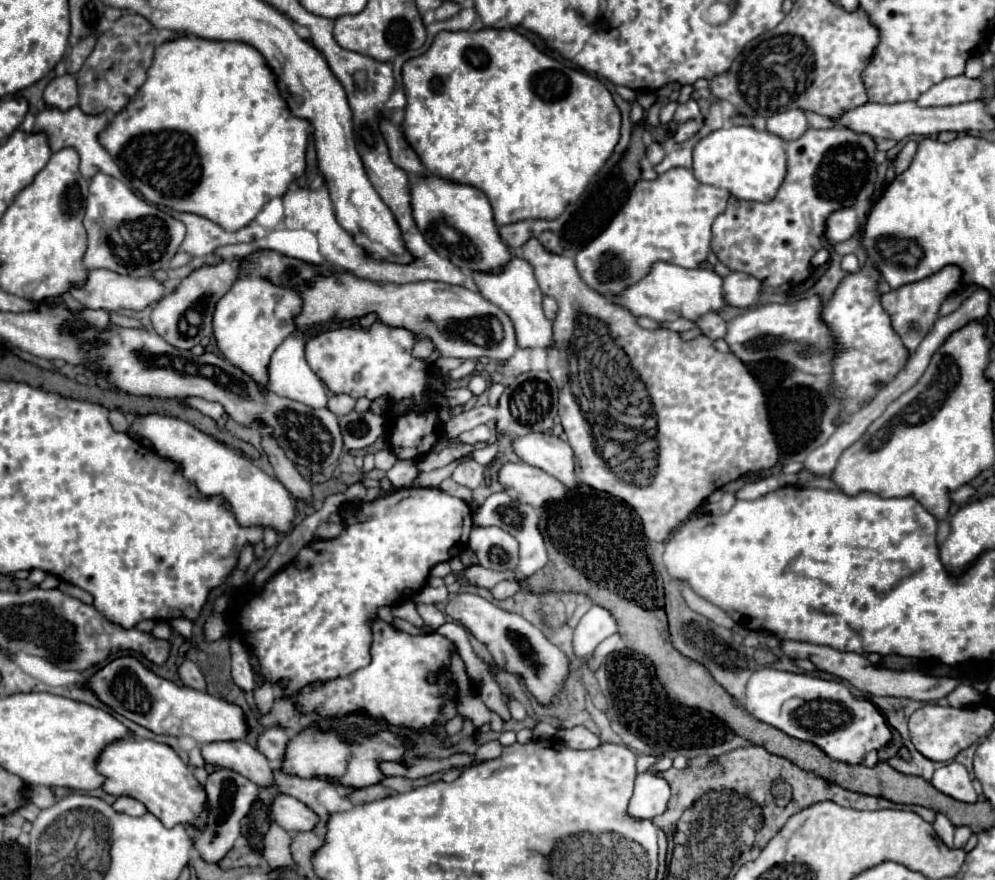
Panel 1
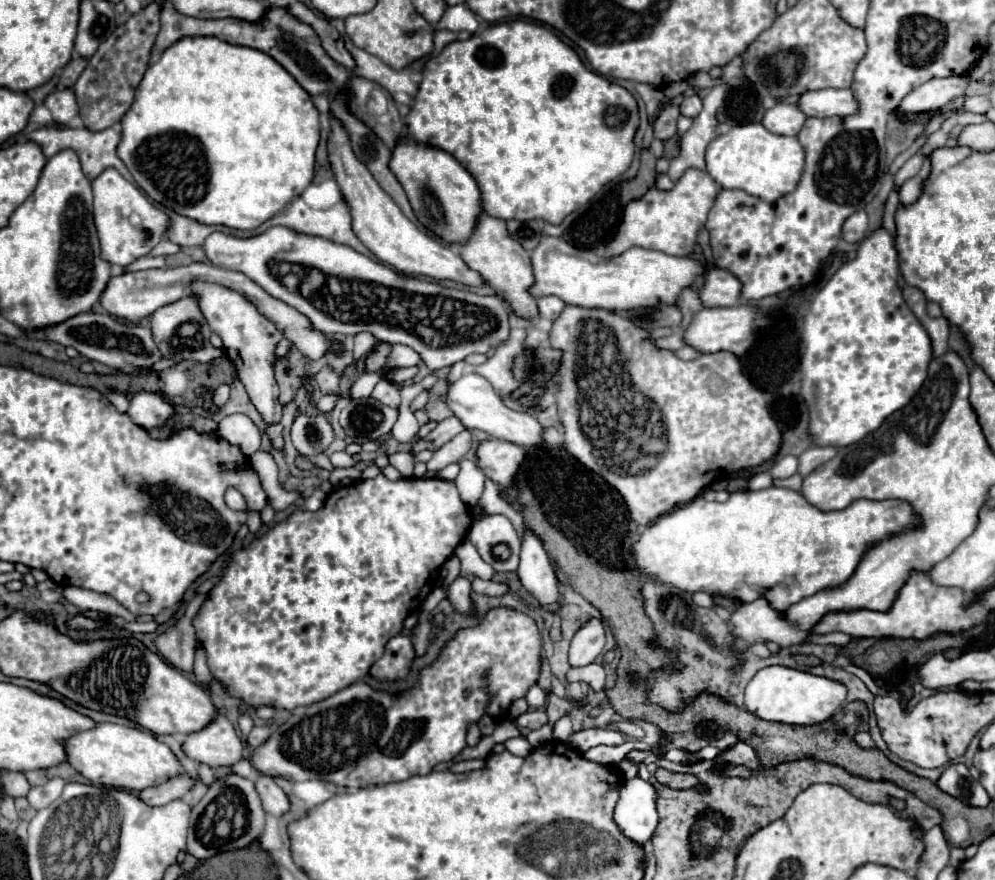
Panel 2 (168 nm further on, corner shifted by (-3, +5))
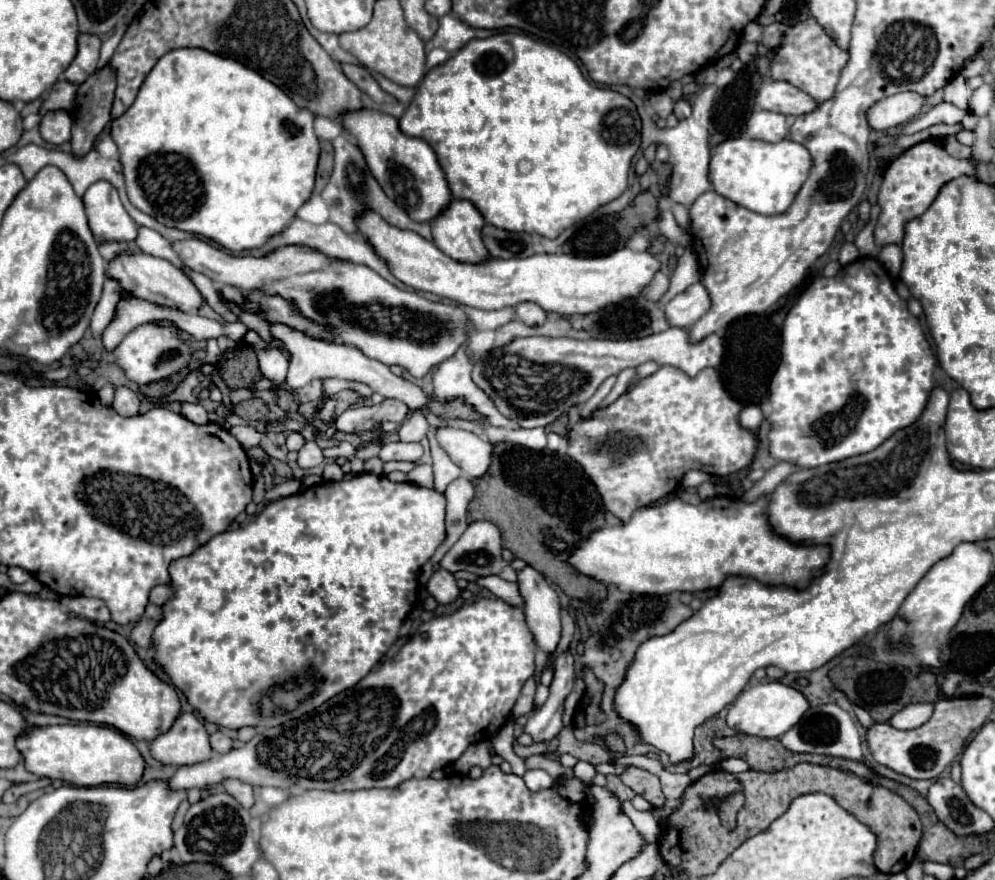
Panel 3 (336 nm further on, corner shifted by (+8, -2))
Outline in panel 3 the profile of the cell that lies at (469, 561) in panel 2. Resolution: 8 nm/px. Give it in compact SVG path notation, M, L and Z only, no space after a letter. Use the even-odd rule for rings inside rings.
M479 576L477 578L477 586L479 588L487 588L489 592L493 592L497 598L513 604L513 606L521 606L523 600L519 596L519 590L517 590L517 584L511 584L511 582L505 582L503 578L499 576Z

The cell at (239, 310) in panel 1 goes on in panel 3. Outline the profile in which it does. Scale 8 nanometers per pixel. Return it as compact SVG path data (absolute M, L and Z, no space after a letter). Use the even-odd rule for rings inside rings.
M143 252L133 254L133 256L119 254L111 262L111 268L109 268L107 276L119 280L123 292L129 292L133 296L145 298L145 300L155 302L155 304L177 308L181 312L189 312L189 308L199 310L201 306L205 306L205 296L197 290L197 286L179 268L175 268L171 262L155 258L151 254L143 254Z

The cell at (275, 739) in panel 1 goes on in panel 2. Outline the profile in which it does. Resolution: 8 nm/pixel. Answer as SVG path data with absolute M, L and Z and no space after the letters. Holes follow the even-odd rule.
M260 725L260 727L254 727L254 729L248 733L246 741L248 741L248 745L258 747L258 745L262 745L262 743L268 739L268 735L270 735L270 727Z

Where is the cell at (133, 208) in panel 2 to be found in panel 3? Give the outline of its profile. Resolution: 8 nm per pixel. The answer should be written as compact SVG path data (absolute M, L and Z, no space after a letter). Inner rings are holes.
M99 180L83 194L89 228L97 242L133 242L139 226L127 214L117 188Z

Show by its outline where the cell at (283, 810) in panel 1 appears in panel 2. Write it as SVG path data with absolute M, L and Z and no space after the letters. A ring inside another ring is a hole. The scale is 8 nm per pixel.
M260 775L254 781L254 785L256 785L256 791L258 791L260 799L262 799L262 807L264 807L264 811L268 815L278 817L278 815L282 815L282 813L286 813L290 809L290 801L288 801L286 793L274 783L272 777Z

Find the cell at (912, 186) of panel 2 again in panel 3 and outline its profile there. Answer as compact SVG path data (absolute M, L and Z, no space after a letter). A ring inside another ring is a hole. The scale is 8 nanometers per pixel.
M927 138L919 144L915 144L901 158L891 162L885 170L885 180L881 184L879 198L877 198L877 202L881 204L881 214L879 214L879 220L875 226L877 246L889 244L889 242L901 244L905 222L921 216L931 206L931 202L935 200L939 188L945 182L949 182L957 176L963 176L963 174L973 176L975 174L973 164L969 160L957 160L957 158L949 156L943 150L943 146L937 146L933 142L933 138Z

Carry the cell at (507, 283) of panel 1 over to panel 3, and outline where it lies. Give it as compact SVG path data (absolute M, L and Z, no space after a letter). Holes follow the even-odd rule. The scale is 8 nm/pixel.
M453 200L445 212L431 222L433 242L453 260L491 260L481 244L485 218L467 200Z

